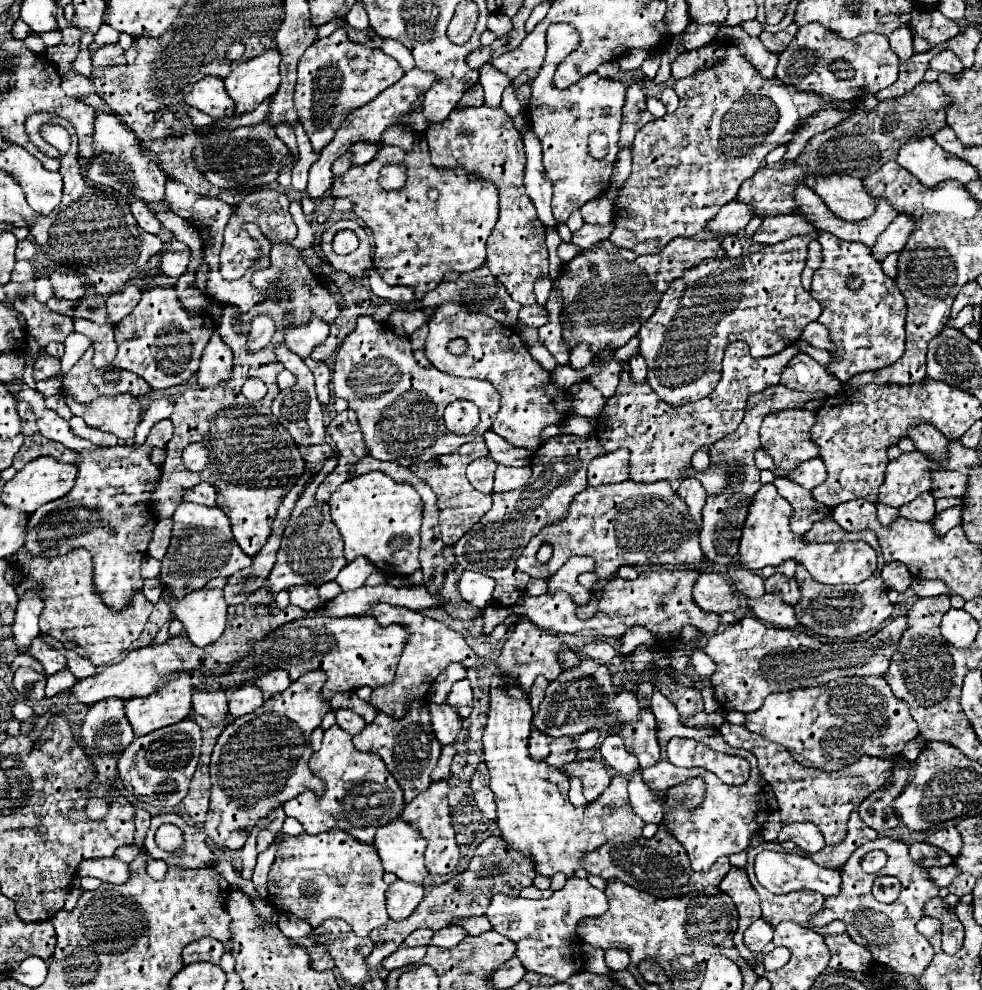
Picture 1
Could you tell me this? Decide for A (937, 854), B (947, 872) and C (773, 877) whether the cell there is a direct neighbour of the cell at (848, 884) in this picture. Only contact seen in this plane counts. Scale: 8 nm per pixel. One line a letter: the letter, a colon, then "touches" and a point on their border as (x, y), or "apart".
A: touches (913, 859)
B: touches (928, 878)
C: touches (840, 886)

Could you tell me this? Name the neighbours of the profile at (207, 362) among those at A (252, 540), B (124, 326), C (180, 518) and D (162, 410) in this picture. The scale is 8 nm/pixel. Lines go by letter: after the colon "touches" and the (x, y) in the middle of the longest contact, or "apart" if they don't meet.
A: touches (231, 366)
B: touches (205, 344)
C: apart
D: apart

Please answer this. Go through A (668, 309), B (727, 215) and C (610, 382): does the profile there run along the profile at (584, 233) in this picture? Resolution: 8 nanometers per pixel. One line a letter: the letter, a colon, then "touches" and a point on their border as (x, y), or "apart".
A: apart
B: apart
C: apart

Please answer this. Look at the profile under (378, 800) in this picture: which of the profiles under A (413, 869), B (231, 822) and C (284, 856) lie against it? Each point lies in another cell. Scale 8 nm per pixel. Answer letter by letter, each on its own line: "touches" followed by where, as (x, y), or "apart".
A: touches (381, 826)
B: touches (317, 775)
C: touches (343, 831)

